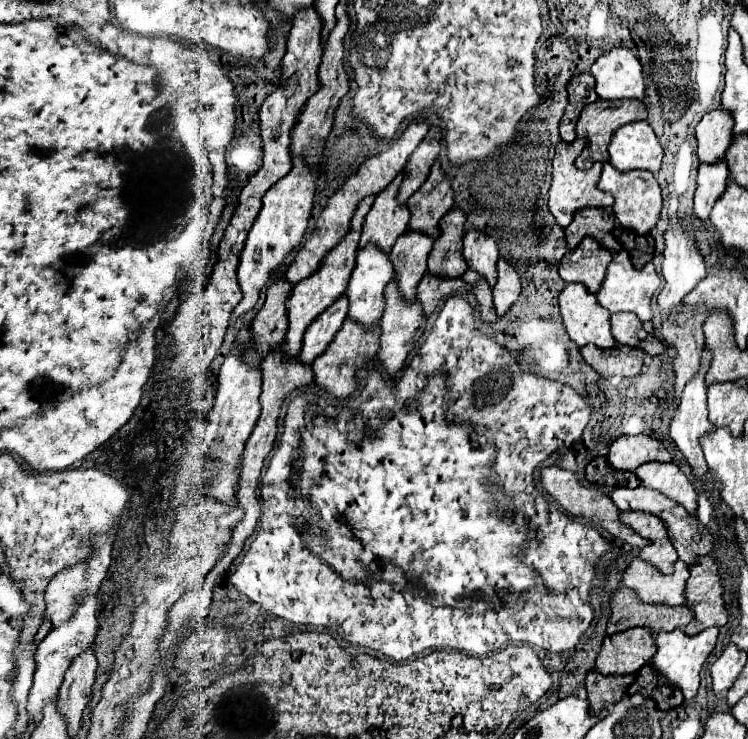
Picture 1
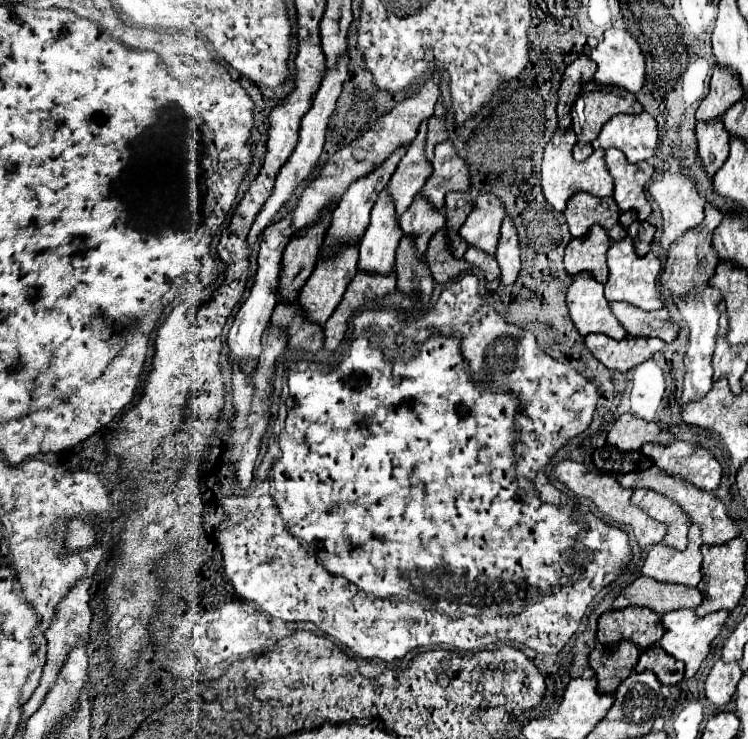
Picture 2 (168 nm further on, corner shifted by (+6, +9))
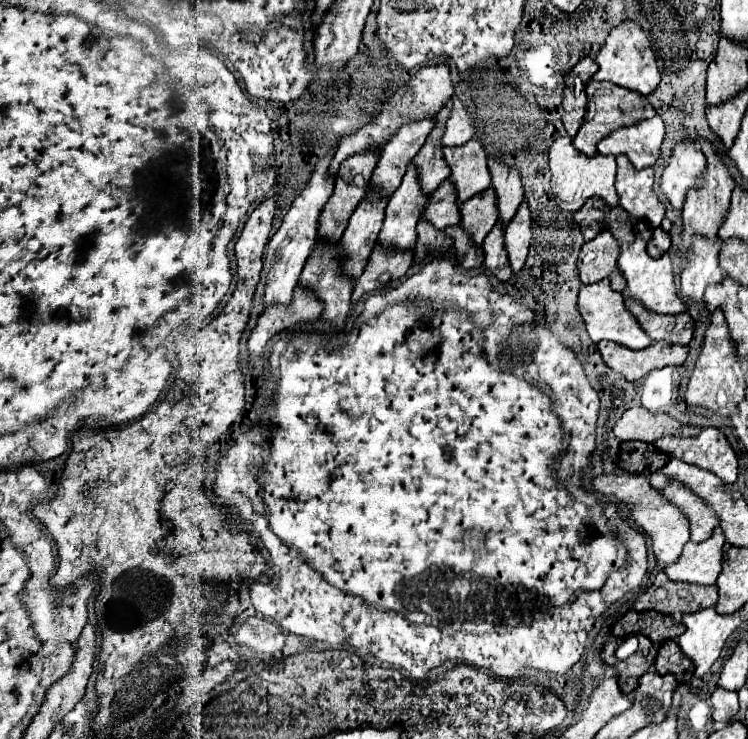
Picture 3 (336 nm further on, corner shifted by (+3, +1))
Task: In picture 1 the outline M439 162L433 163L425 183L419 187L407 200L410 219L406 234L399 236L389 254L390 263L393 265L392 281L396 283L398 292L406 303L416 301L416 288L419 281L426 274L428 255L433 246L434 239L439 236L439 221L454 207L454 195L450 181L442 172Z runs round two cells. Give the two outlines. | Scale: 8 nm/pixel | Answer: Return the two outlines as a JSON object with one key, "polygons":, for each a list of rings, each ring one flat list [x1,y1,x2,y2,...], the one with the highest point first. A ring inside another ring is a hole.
{"polygons":[[[439,162,433,163,425,183,407,200,410,219,406,234,418,232,431,239,439,236,439,221,454,207,450,181,441,169]],[[418,232,404,234,397,238,389,254,393,265,392,281,406,303,416,301,416,288,426,274,428,255,434,239]]]}

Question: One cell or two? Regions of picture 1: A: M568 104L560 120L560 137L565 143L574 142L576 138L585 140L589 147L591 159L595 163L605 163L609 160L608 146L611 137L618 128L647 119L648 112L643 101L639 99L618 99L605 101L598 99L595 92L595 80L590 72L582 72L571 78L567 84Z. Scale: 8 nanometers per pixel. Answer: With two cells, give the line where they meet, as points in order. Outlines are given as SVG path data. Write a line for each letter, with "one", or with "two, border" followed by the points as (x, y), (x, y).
A: two, border (597, 100), (589, 103), (575, 120), (575, 133), (578, 136)

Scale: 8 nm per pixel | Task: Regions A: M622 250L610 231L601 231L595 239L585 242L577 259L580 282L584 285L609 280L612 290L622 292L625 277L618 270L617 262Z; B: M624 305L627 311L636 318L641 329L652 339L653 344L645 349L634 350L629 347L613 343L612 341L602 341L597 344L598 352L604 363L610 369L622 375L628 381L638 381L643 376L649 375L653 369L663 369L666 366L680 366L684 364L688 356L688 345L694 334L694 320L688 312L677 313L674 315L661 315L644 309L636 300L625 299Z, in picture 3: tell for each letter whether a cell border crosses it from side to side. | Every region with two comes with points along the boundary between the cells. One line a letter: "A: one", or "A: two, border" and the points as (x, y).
A: one
B: two, border (653, 342), (657, 340), (669, 341), (687, 346)

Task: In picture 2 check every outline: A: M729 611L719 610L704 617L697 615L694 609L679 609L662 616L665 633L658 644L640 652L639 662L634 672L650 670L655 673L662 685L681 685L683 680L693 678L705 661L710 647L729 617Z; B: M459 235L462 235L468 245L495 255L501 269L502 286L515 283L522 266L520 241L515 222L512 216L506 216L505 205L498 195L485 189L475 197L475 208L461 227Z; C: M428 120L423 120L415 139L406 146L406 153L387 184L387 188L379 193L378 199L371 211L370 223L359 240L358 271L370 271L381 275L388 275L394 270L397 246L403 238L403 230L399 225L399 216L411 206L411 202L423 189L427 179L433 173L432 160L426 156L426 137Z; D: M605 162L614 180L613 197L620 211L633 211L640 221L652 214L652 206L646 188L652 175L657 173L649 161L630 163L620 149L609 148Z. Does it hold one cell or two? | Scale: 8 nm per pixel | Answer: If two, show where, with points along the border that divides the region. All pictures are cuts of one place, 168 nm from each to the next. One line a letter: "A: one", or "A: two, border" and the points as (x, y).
A: two, border (657, 644), (668, 654), (683, 663), (684, 679)
B: two, border (505, 215), (500, 224), (495, 253)
C: two, border (385, 189), (390, 192), (398, 216)
D: one

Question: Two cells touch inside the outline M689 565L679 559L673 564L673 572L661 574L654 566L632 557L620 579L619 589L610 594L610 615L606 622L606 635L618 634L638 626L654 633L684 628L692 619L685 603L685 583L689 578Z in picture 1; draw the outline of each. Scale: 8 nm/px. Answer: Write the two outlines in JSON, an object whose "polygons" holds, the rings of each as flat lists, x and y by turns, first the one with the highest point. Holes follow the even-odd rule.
{"polygons":[[[632,557,620,579,620,587,630,588,644,604,680,606,685,603,685,583,689,578,689,565,679,559,673,572,661,574,654,566]],[[619,587,610,594,610,615,606,622,606,635,618,634,638,626,654,633,684,628,692,619,685,605,644,604,630,588]]]}

